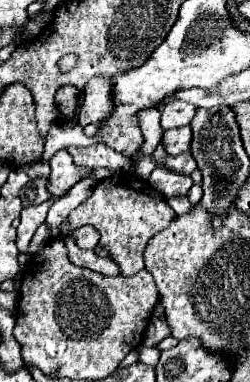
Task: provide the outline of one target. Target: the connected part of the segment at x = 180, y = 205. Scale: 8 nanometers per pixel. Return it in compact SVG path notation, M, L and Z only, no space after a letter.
M172 196L172 198L166 198L168 200L168 204L174 208L174 212L180 216L180 214L186 214L190 208L192 208L192 204L188 202L188 198L186 196Z

